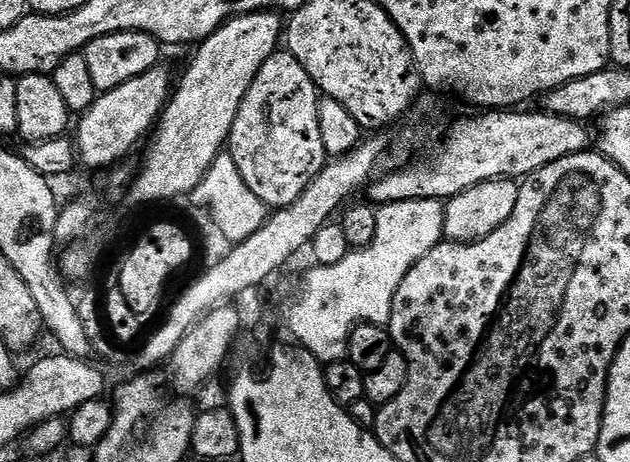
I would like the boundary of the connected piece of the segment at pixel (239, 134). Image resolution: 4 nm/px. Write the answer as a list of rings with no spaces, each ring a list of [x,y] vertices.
[[[275,51],[260,67],[244,103],[240,103],[228,152],[244,175],[244,183],[271,210],[296,203],[328,163],[324,139],[320,139],[319,100],[320,90],[302,64],[288,51]]]

